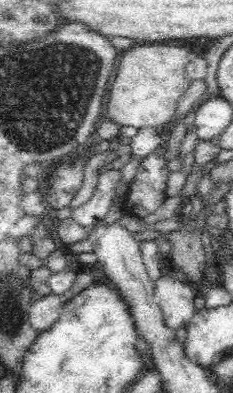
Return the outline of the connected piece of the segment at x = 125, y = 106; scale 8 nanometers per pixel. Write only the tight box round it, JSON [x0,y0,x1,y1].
[106,45,193,127]

